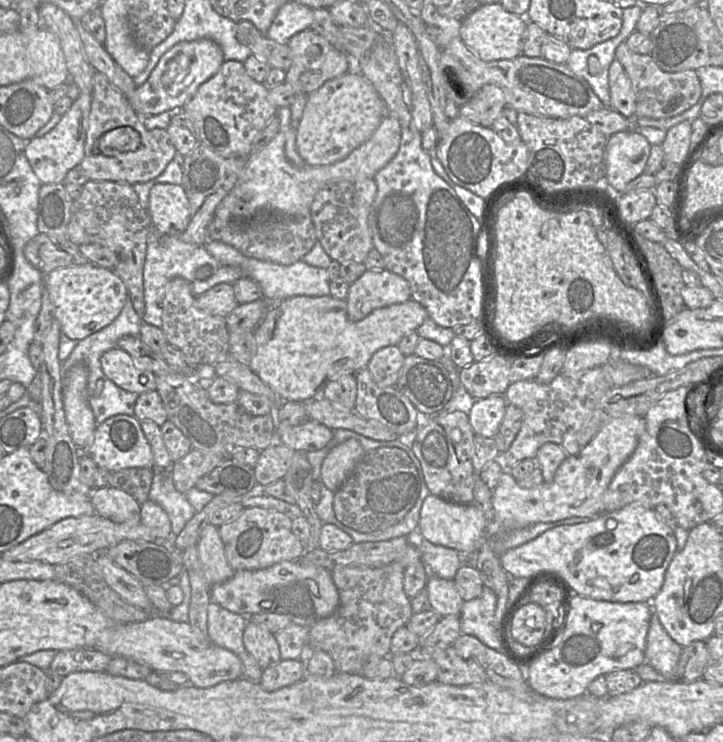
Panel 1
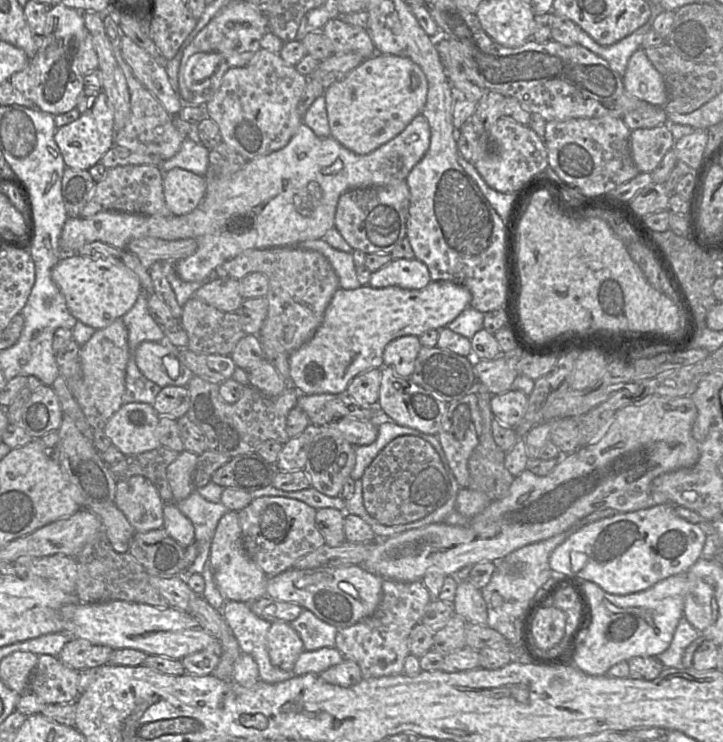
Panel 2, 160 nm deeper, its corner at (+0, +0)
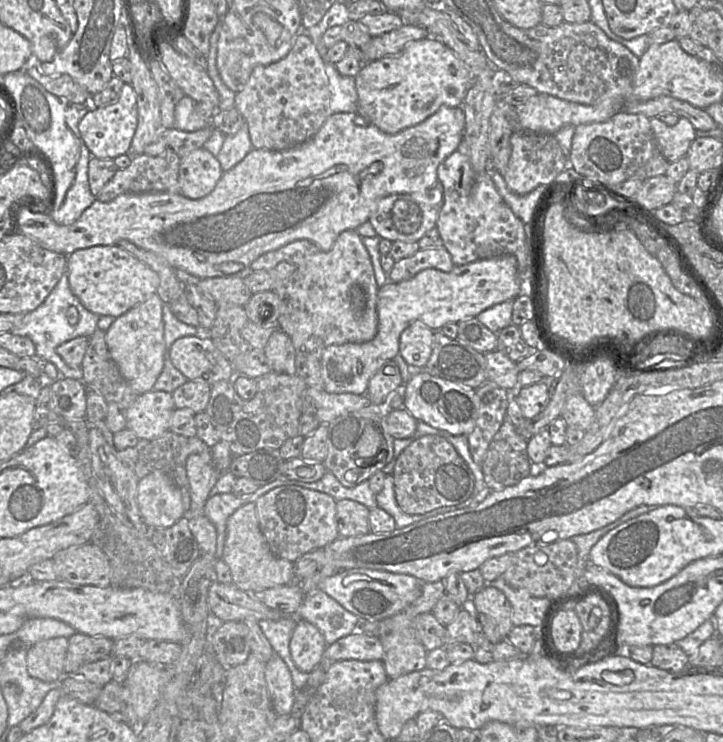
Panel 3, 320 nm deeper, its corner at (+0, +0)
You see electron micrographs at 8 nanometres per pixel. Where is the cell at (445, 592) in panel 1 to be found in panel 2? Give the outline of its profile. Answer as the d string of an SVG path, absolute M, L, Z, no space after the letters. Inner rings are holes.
M459 582L453 600L455 615L463 618L466 623L487 624L487 605L481 590L471 582Z

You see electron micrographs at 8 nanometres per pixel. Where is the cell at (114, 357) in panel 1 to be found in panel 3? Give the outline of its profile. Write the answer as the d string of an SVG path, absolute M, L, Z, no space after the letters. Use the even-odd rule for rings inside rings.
M187 336L173 342L168 350L168 362L189 381L205 381L215 384L221 380L233 381L237 375L228 360L208 337Z

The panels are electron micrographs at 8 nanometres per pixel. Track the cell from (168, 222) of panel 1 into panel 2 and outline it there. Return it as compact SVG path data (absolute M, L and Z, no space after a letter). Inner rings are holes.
M173 168L164 173L163 193L170 213L185 215L197 208L207 193L204 176L188 170Z

